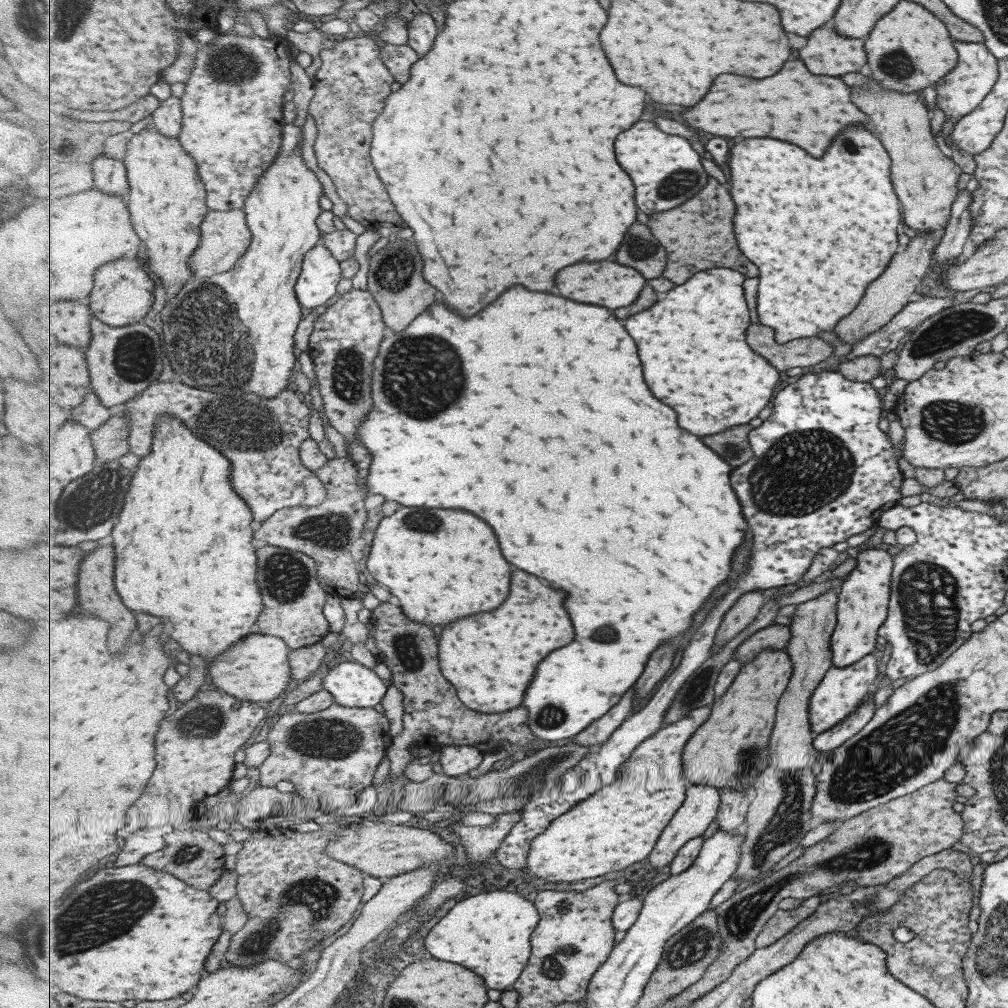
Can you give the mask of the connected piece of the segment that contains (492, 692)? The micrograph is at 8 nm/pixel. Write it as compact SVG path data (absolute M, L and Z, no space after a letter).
M517 570L511 598L495 612L463 618L445 628L441 636L441 665L468 707L485 714L507 712L523 706L525 692L537 666L551 652L575 640L575 628L563 606L565 592L545 586L537 576Z

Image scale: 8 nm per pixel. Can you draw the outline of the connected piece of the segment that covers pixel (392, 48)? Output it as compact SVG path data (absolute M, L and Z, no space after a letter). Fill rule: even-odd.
M386 43L382 44L381 57L395 80L405 84L410 81L412 69L421 55L409 44L397 46Z

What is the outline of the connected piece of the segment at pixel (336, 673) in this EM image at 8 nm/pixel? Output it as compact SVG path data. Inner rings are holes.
M356 661L335 665L326 673L323 684L337 704L351 708L373 708L389 690L389 684L375 670Z

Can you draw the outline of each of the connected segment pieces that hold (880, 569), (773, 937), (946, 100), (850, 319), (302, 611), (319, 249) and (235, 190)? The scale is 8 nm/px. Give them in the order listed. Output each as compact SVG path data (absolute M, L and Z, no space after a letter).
M866 549L854 552L855 568L843 577L843 582L837 590L837 624L830 636L830 650L833 652L833 665L845 668L855 661L861 660L866 654L878 653L879 648L875 643L877 640L877 629L882 625L887 616L887 606L890 593L890 574L892 571L892 557L882 549Z
M811 896L803 899L803 904L795 910L779 909L761 930L761 934L757 936L757 949L772 946L781 938L787 936L795 927L799 926L811 913L817 909L819 904L819 896Z
M953 41L957 51L957 62L943 78L939 78L935 86L935 104L943 112L945 118L955 124L962 116L969 114L982 101L982 98L991 90L997 78L997 58L995 58L985 45L974 42Z
M927 232L927 234L919 235L917 233L909 238L904 248L900 248L893 255L892 260L889 260L889 266L883 270L883 274L877 280L873 280L871 286L867 286L867 298L859 302L859 310L855 310L855 314L849 314L847 318L843 318L843 322L839 322L839 326L835 326L833 332L843 343L853 344L867 334L879 331L881 326L887 324L893 315L909 302L913 292L923 280L923 276L931 270L931 255L940 234Z
M269 545L259 548L258 556L259 586L265 601L265 612L257 622L261 634L283 638L291 650L321 642L333 631L324 613L331 594L319 581L315 559L303 551Z
M323 243L315 245L306 254L302 276L295 287L299 302L305 308L327 304L339 288L342 263Z
M217 32L213 42L200 45L195 70L181 96L183 128L178 138L199 164L211 210L245 208L259 177L279 156L285 96L294 88L291 59L289 41L275 34L263 38Z

